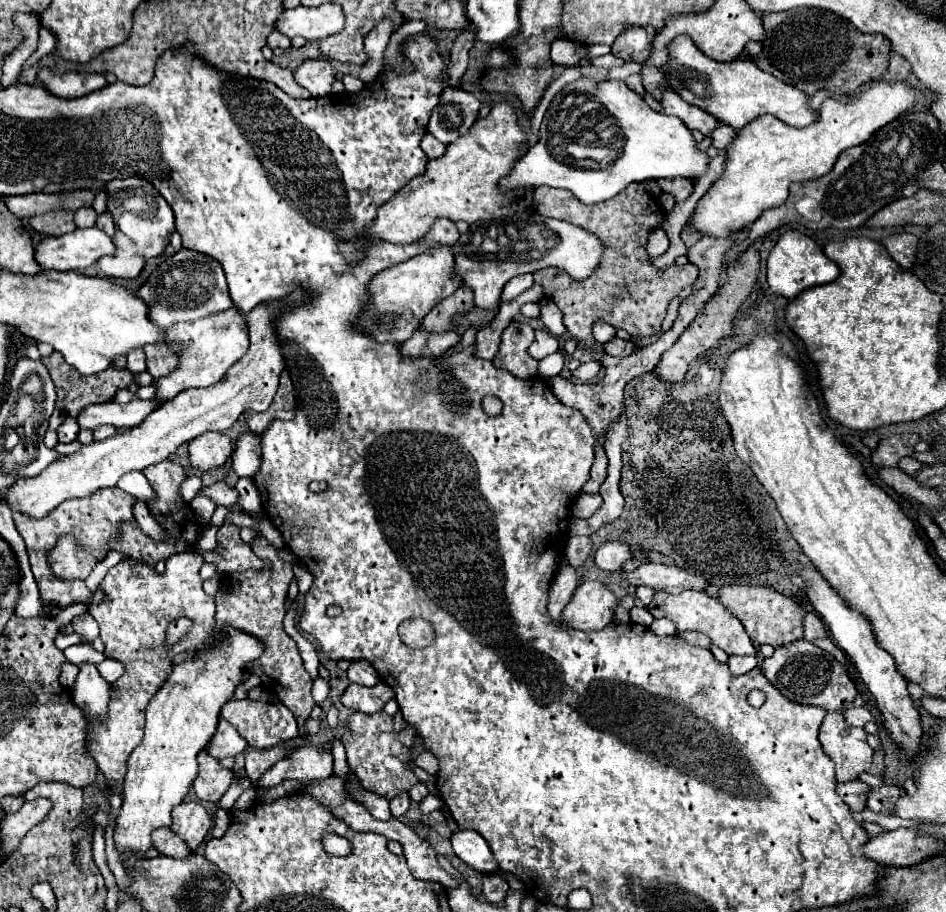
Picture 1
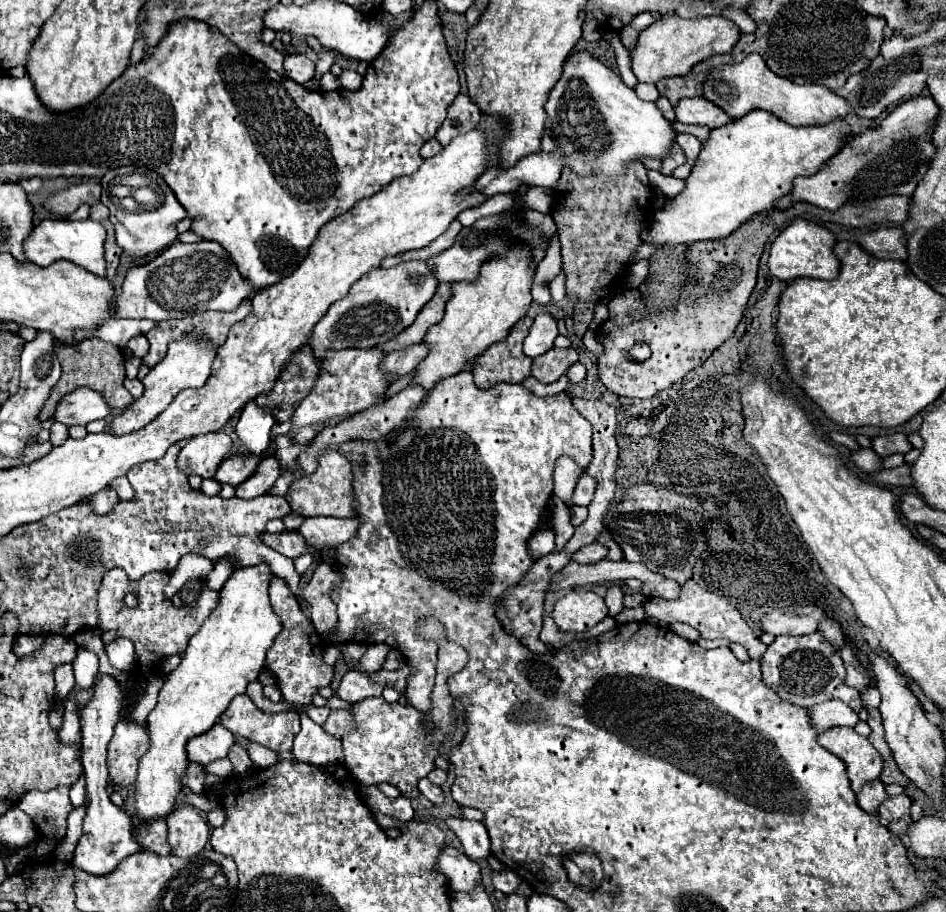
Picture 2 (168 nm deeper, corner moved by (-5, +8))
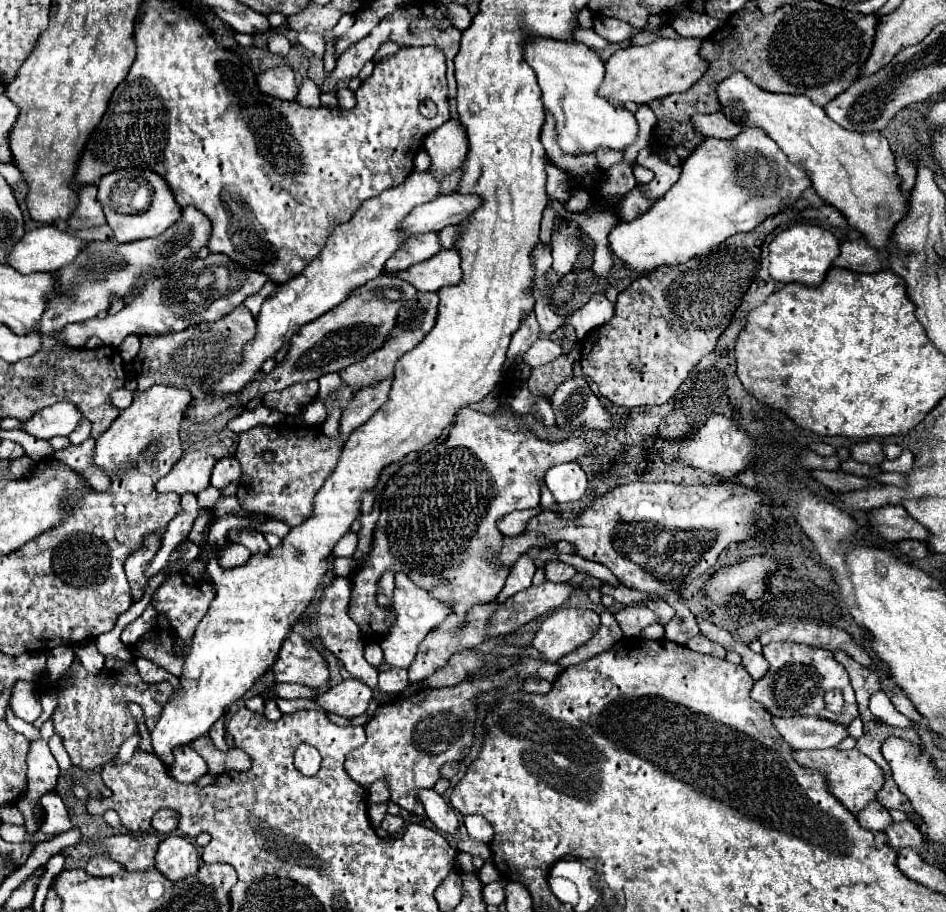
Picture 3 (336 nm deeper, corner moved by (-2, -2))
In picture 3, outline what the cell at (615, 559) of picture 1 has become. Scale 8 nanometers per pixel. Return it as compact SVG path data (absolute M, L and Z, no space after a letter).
M551 560L545 564L545 576L551 582L569 582L575 574L577 574L577 568L561 560Z

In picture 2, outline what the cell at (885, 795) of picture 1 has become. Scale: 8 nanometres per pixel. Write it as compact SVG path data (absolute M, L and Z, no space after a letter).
M900 794L900 796L888 798L882 804L882 808L878 810L878 814L884 822L894 822L894 820L900 820L900 818L908 818L910 816L910 804L912 804L912 800L906 794Z

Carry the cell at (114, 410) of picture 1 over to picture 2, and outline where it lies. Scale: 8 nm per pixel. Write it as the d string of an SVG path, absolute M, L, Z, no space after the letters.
M76 388L70 394L62 396L62 400L56 404L52 418L66 426L74 424L86 426L88 422L106 418L108 414L110 406L102 400L102 396L98 396L98 392L90 388Z

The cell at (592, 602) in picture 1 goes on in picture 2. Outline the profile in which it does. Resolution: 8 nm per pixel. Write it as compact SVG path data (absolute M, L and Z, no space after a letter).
M572 590L562 596L552 610L552 618L560 632L586 632L608 616L602 598L590 590Z

